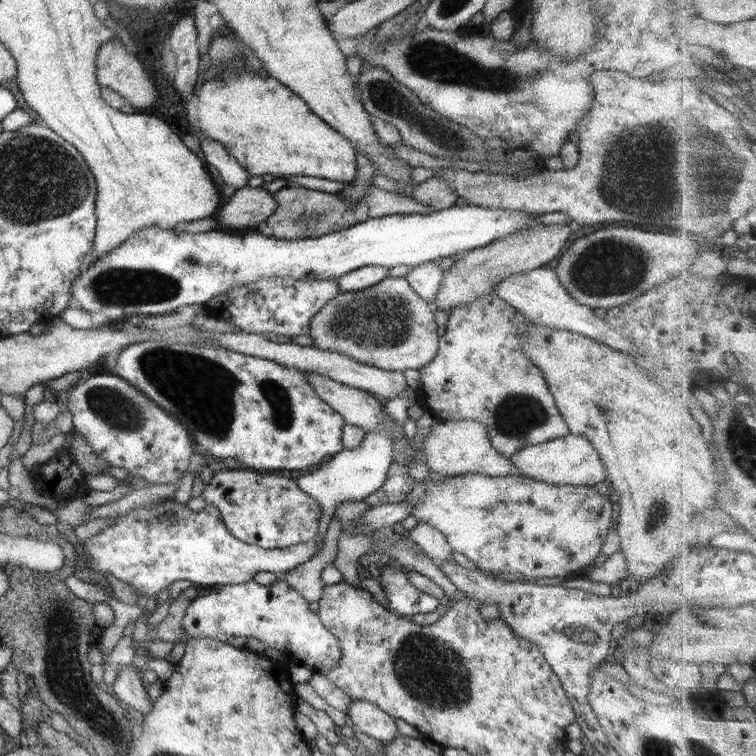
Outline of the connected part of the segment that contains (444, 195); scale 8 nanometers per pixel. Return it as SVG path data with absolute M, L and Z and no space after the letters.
M439 176L428 178L414 186L410 196L420 204L432 207L436 211L450 208L458 200L449 182Z

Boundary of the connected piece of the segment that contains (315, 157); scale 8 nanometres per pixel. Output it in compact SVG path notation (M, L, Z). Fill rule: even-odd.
M229 66L220 71L218 77L202 82L194 91L195 104L188 109L190 126L197 134L192 134L194 138L221 142L251 176L273 174L292 180L295 176L316 176L346 183L355 177L357 155L353 142L314 114L287 86L244 67Z

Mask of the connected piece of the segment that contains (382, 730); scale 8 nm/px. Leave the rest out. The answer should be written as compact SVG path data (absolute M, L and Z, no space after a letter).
M352 699L346 713L364 734L376 740L390 742L399 734L395 719L374 703Z

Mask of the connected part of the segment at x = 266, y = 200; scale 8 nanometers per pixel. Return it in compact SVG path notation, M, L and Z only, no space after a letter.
M244 187L224 199L214 215L218 230L226 232L252 232L260 222L267 220L275 209L275 200L270 191Z

